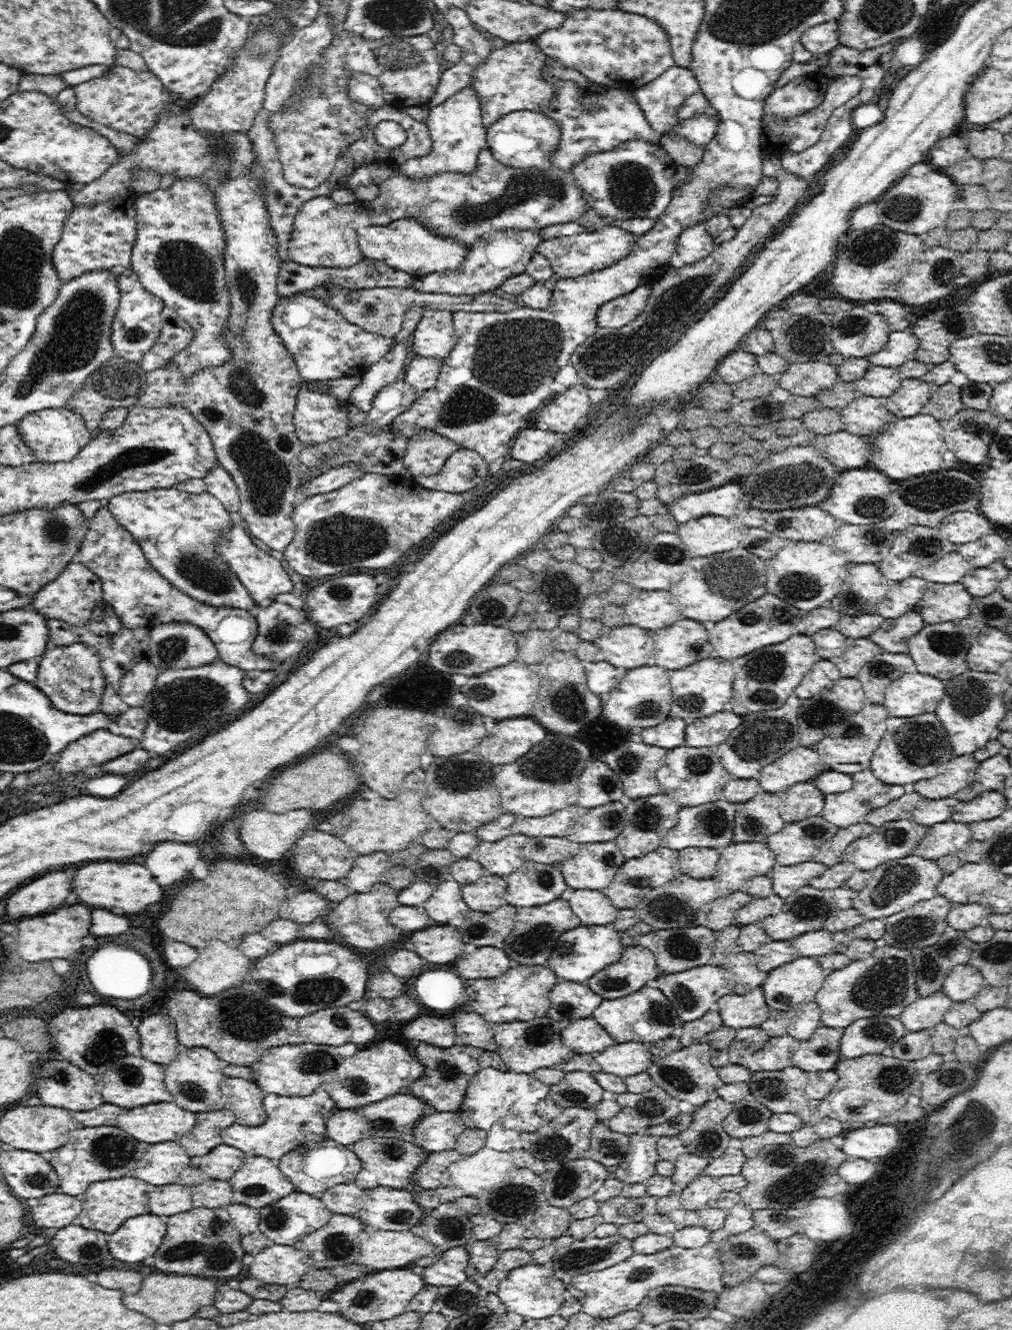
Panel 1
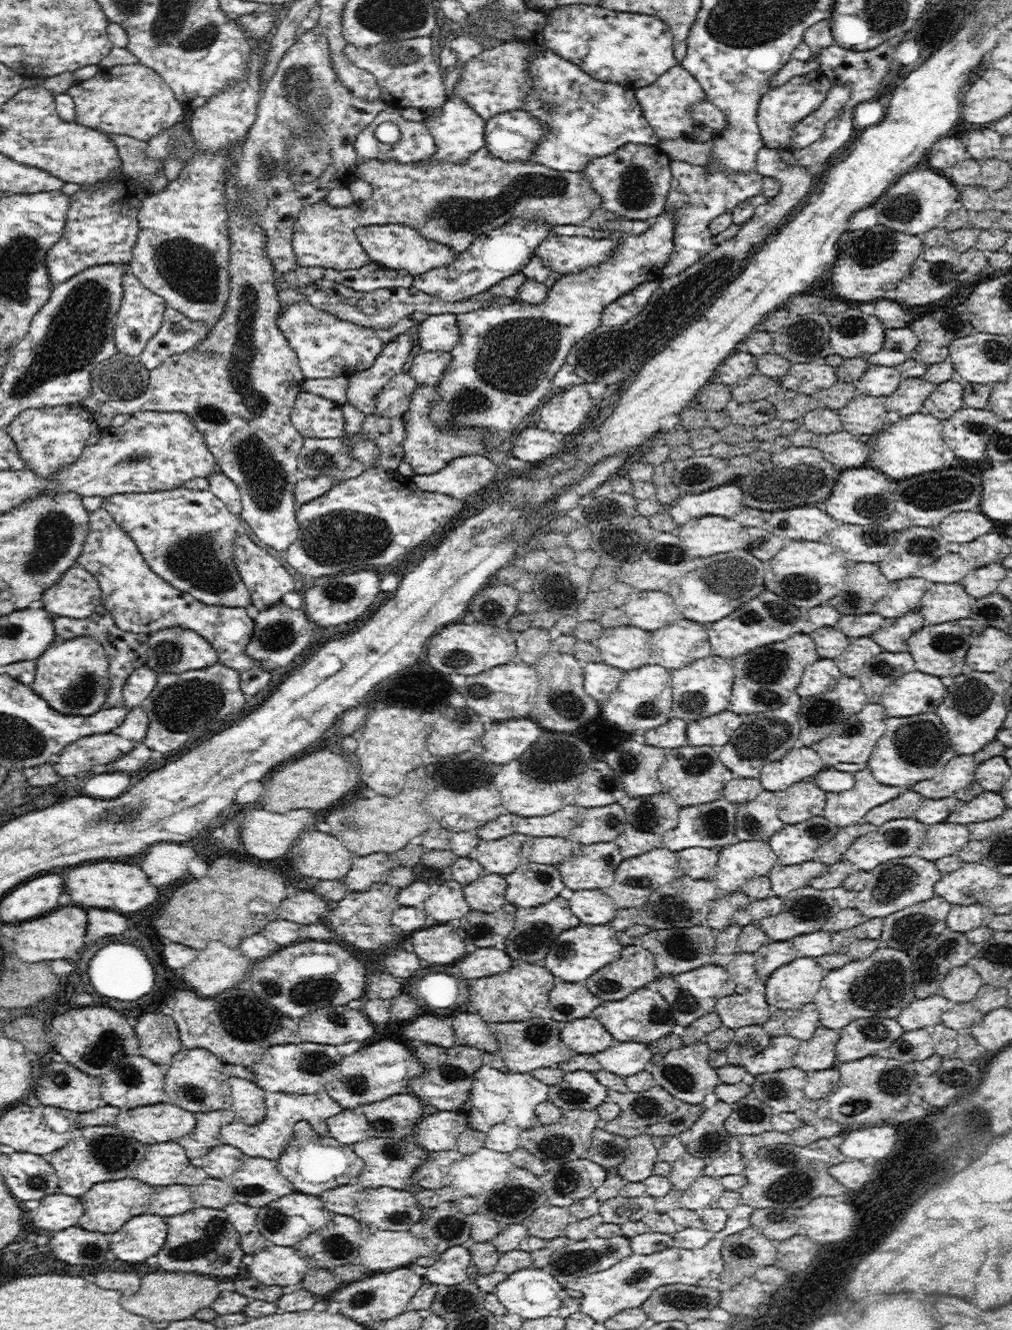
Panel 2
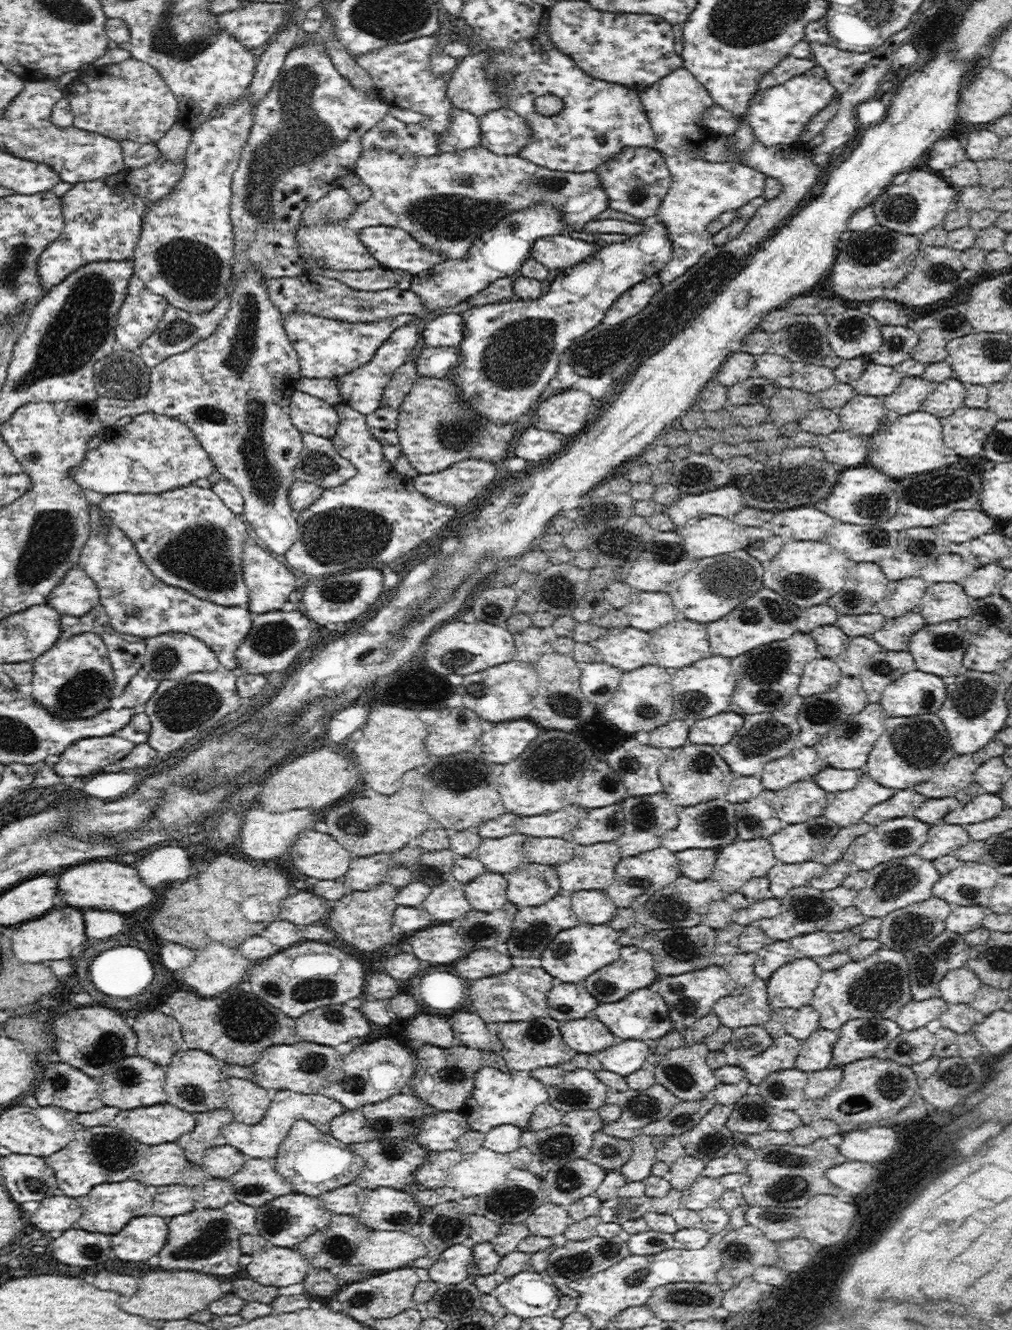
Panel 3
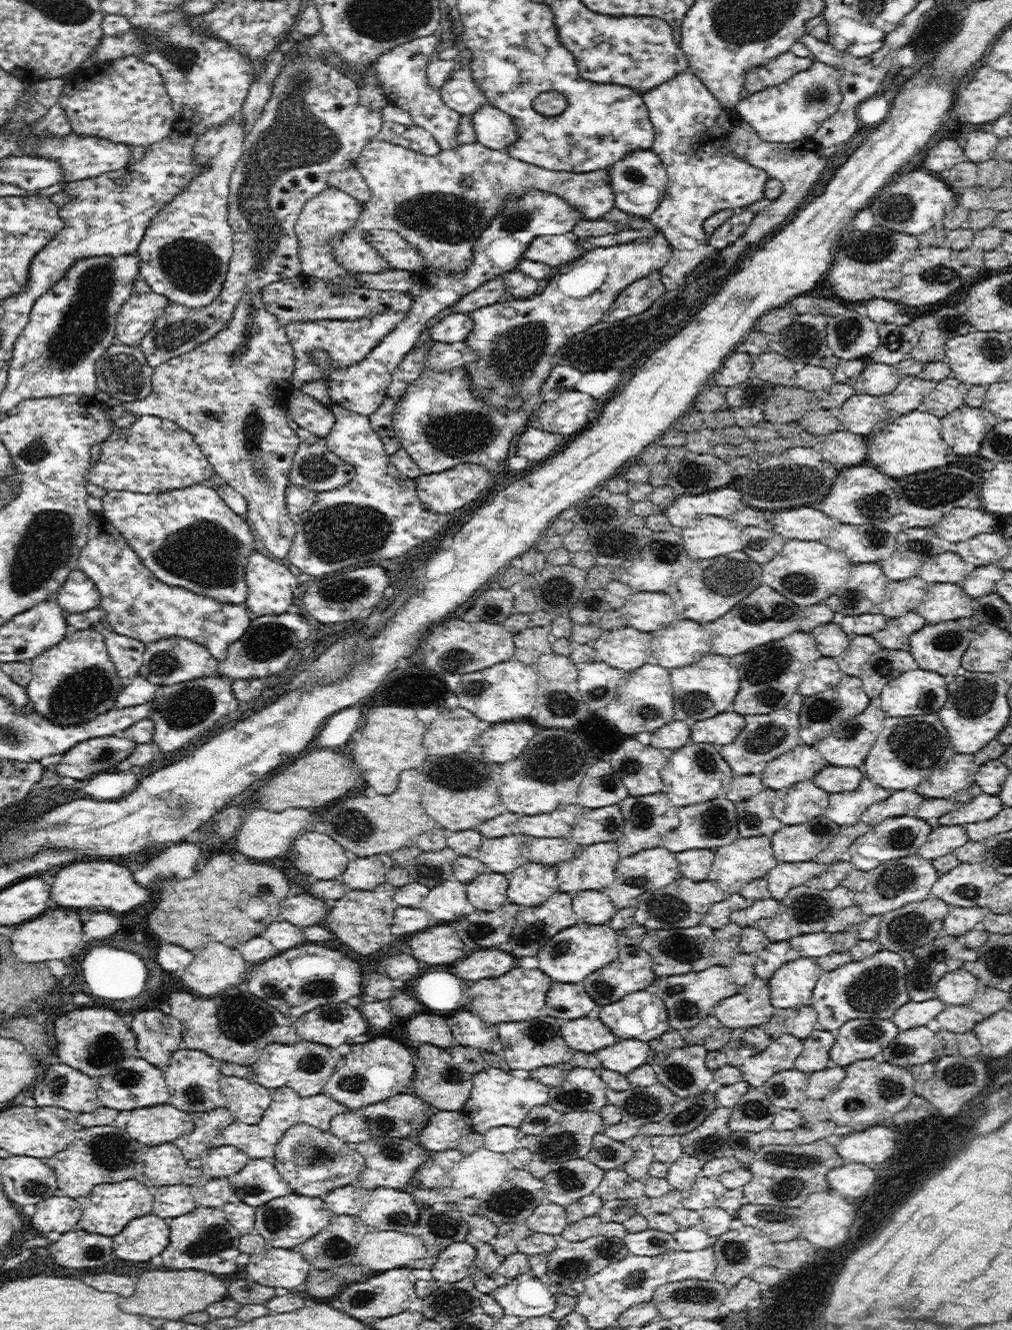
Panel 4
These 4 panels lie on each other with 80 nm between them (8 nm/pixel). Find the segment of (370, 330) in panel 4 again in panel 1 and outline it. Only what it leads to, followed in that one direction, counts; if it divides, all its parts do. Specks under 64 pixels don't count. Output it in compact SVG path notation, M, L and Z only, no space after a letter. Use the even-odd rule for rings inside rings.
M308 293L281 297L271 314L271 323L283 340L286 350L294 357L300 376L306 381L326 381L347 376L362 376L368 368L384 358L398 342L406 342L422 319L423 308L413 306L406 312L396 336L375 335L348 322L325 300Z

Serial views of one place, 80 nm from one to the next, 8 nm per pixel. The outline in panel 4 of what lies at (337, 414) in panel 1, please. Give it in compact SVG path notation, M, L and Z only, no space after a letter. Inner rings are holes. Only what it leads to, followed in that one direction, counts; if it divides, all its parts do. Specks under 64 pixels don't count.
M294 388L288 407L287 414L293 417L295 424L315 435L326 436L335 423L332 410L300 388Z

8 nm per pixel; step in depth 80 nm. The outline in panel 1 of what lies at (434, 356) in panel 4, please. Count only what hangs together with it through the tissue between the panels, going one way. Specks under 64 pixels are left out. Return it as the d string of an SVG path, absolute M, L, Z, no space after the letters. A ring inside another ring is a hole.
M416 355L405 370L405 381L412 386L416 393L434 388L443 362L444 360L437 358Z

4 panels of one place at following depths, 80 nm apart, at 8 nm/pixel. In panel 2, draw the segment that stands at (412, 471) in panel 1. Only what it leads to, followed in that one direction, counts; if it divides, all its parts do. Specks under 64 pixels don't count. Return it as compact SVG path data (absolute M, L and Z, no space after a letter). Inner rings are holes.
M418 385L406 414L404 421L403 460L414 469L414 475L428 475L441 471L451 460L466 455L484 455L487 446L483 443L485 428L440 428L429 417L433 404L437 401L437 386Z

